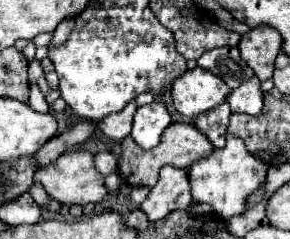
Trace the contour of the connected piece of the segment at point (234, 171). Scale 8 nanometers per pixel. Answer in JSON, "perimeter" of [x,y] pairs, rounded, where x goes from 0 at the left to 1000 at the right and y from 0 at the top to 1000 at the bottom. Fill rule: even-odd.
{"perimeter":[[[786,552],[772,619],[738,619],[717,653],[683,661],[676,678],[648,695],[641,720],[648,720],[655,778],[662,778],[662,828],[676,845],[724,854],[759,912],[786,921],[800,904],[848,887],[841,845],[855,812],[897,787],[897,770],[917,753],[917,711],[924,695],[848,628],[841,586]]]}

